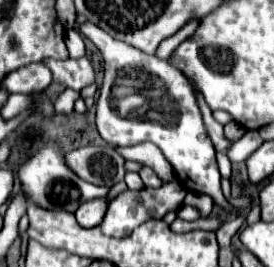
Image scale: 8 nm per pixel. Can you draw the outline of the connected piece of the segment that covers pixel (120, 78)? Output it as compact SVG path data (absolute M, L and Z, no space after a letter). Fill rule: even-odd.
M89 21L81 23L79 31L95 43L105 63L103 85L99 89L99 99L97 99L99 135L107 143L119 145L119 147L137 145L143 141L155 143L163 151L165 159L173 165L177 179L185 183L187 191L205 193L225 211L238 213L239 209L232 207L223 197L221 175L215 161L215 149L203 127L201 111L195 103L195 95L187 77L183 77L183 73L179 73L179 69L175 69L169 61L163 61L155 55L147 55L123 41L117 41L109 33L105 33L103 29L99 29L97 25ZM151 73L153 73L153 85L151 85ZM135 93L139 93L143 101L139 103L135 101L133 107L121 111L119 101Z

